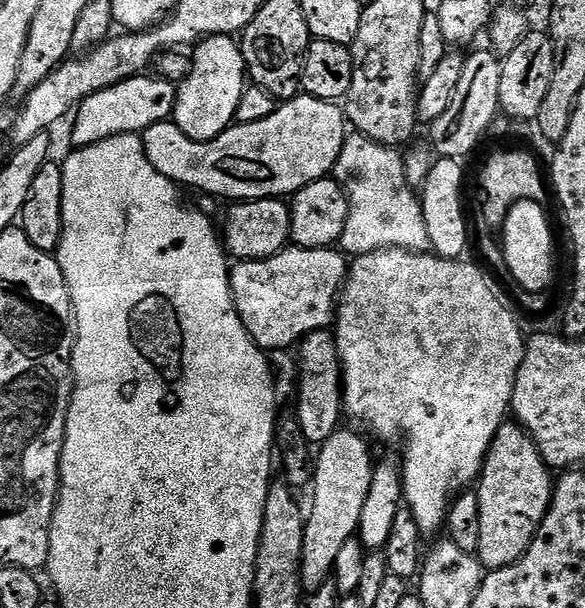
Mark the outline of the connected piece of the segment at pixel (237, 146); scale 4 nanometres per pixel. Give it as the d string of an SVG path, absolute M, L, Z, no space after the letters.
M302 93L280 103L267 118L234 123L219 137L206 143L191 140L171 120L153 124L142 132L141 137L146 159L166 179L183 188L189 186L211 196L221 196L229 198L228 201L236 202L285 198L307 187L313 180L328 177L344 146L347 137L345 128L347 129L346 115L338 103L323 101Z

